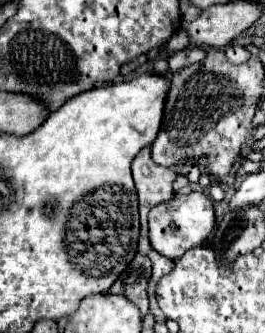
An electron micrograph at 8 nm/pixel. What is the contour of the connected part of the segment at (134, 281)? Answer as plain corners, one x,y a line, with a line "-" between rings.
136,255
134,261
120,273
120,277
114,281
108,293
118,293
124,291
124,297
134,303
140,309
140,315
144,317
148,309
148,295
146,295
146,285
150,279
150,259
146,255

